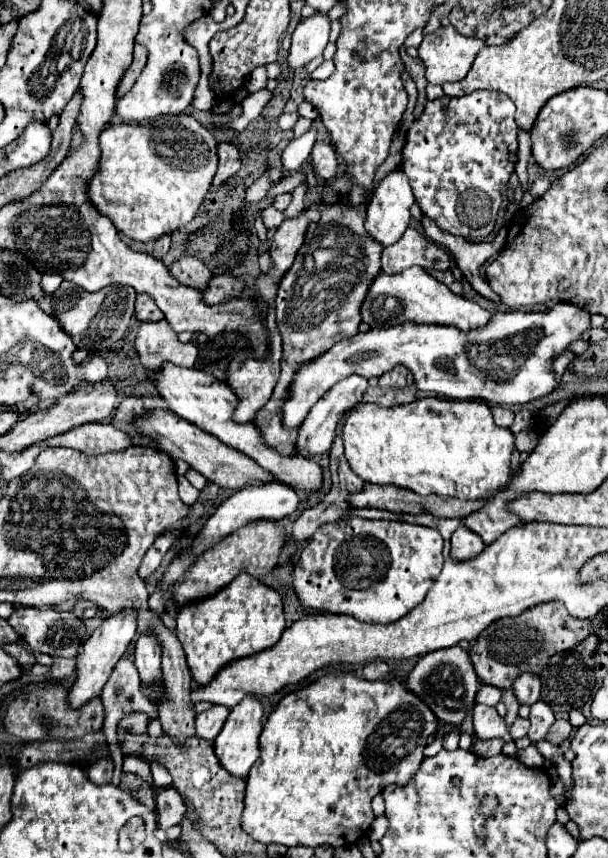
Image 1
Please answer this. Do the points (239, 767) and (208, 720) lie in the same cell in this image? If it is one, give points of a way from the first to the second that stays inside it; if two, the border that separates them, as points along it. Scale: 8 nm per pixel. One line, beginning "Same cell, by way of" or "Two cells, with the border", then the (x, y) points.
Two cells, with the border (212, 742), (217, 738), (221, 729), (223, 729), (223, 725), (227, 722), (230, 710)

